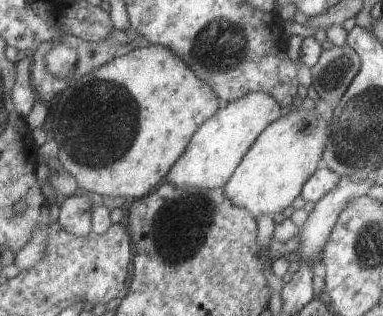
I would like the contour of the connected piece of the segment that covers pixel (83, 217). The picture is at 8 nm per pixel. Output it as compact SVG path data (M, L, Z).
M81 192L74 197L68 197L61 206L58 221L64 231L78 237L87 237L93 233L92 199L88 193Z

